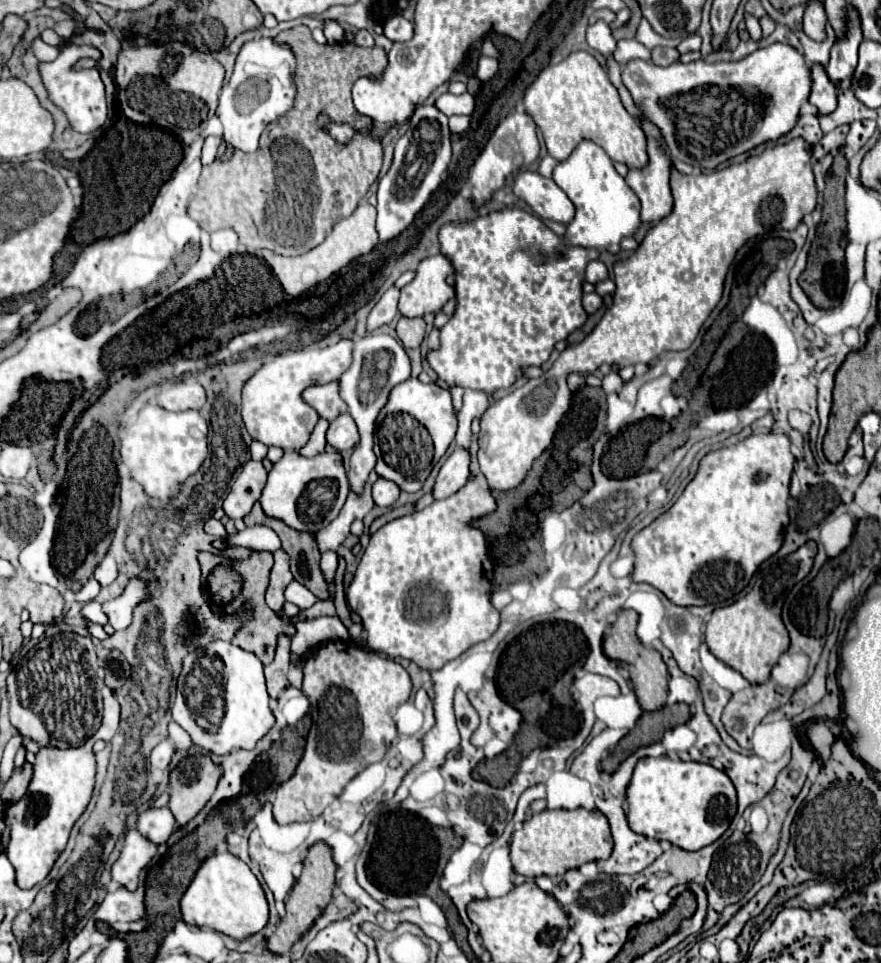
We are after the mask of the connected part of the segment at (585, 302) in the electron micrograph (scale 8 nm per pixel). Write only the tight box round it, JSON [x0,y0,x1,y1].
[582,293,602,315]

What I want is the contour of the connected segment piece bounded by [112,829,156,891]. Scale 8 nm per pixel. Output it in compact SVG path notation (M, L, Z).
M130 829L126 833L126 845L118 861L112 865L112 879L124 889L136 891L140 871L152 861L154 855L156 855L156 845L152 845L152 841L148 841L146 837L140 837L136 829Z

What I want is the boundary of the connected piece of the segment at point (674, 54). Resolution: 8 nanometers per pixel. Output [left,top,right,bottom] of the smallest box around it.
[652,47,680,67]

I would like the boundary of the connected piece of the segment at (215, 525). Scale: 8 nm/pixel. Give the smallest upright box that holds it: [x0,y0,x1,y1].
[204,517,226,539]

